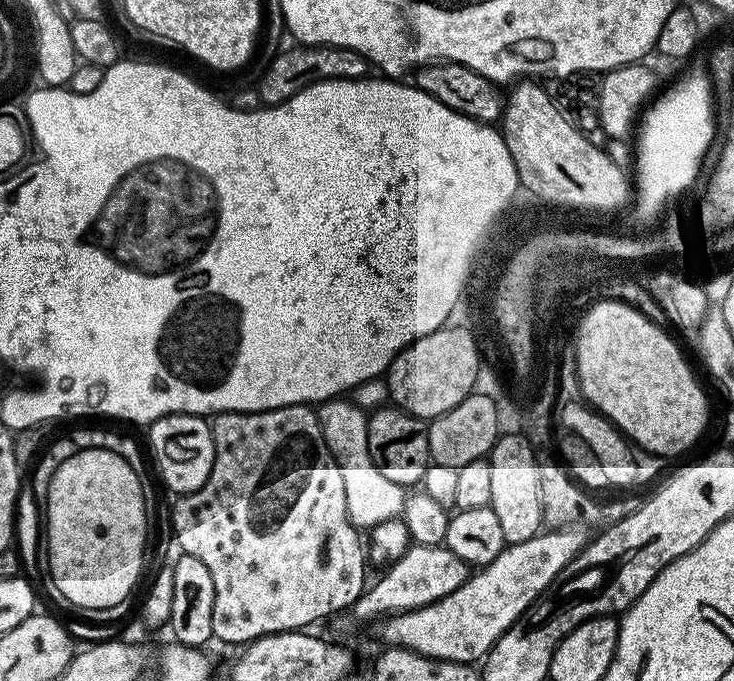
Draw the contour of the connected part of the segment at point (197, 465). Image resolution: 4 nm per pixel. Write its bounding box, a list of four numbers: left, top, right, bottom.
[147,412,214,494]

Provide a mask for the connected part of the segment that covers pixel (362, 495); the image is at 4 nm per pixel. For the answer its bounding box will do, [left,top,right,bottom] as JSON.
[319,398,406,530]

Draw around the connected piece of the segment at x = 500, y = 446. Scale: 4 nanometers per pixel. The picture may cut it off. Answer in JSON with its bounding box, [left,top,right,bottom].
[488,435,542,545]

